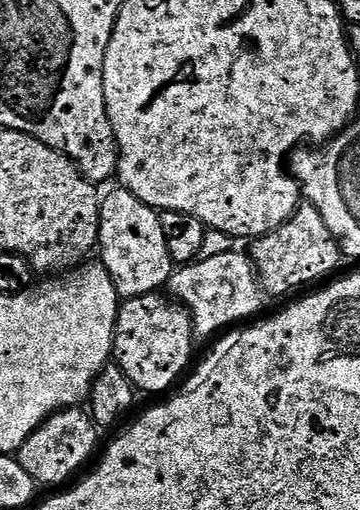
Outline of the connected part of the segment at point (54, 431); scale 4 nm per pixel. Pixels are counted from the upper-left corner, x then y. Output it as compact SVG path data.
M81 407L63 408L50 416L21 444L16 458L24 470L34 479L35 485L62 484L69 476L77 477L82 467L90 460L98 444L99 429L89 411Z

